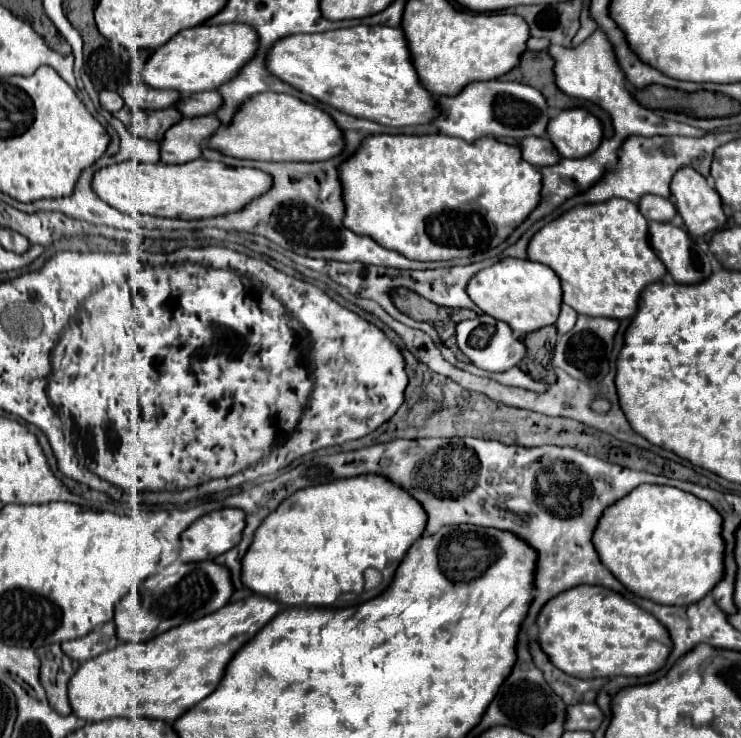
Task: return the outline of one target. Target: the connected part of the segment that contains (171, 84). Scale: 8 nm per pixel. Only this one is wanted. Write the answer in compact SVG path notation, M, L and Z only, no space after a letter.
M226 23L226 25L196 25L186 31L176 33L168 43L158 47L148 61L142 65L142 81L152 89L174 89L180 95L192 95L200 91L218 89L220 83L226 83L252 59L256 53L258 35L252 27L244 23Z

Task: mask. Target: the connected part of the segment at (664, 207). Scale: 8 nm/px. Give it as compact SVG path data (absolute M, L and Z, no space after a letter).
M642 195L638 209L648 221L672 221L676 215L674 203L660 195Z

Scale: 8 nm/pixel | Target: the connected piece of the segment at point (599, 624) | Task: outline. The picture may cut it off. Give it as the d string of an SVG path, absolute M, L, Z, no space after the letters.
M598 585L572 587L552 597L540 609L536 625L538 625L538 643L542 651L548 655L550 663L556 665L566 675L576 675L578 679L594 679L594 677L612 679L618 675L626 675L626 677L648 675L664 665L668 651L672 649L668 631L664 631L664 625L660 625L654 615L648 615L648 611L626 601L620 593Z

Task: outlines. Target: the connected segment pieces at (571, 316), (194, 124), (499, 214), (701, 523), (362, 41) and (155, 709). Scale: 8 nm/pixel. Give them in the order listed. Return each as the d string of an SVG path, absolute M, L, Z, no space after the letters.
M562 303L560 317L558 317L558 321L556 321L558 333L566 333L566 331L570 331L570 329L574 327L574 323L576 323L576 317L578 317L578 313L576 313L572 307L568 307L566 303Z
M214 115L182 119L164 133L160 143L160 161L176 165L202 157L200 145L208 141L218 127L220 121Z
M436 133L436 135L368 135L368 139L364 139L356 151L356 155L348 157L346 161L342 161L338 165L338 175L340 175L340 183L342 183L342 199L344 199L344 227L348 227L350 231L358 233L358 235L368 235L372 237L378 245L398 251L408 259L416 259L416 261L448 261L448 259L456 259L456 257L470 257L476 251L484 251L488 247L496 247L500 245L512 231L514 227L518 227L532 211L532 207L536 207L536 191L540 191L540 171L526 163L520 155L520 149L516 145L508 145L508 143L500 143L494 137L480 137L474 143L462 141L458 137L450 137L444 133Z
M640 485L602 513L594 531L594 545L604 567L608 567L612 575L616 575L616 579L636 595L656 603L688 605L710 593L720 581L720 575L724 575L724 541L720 537L720 529L722 517L718 511L692 493L676 487Z
M354 25L334 29L326 33L298 33L278 39L266 55L266 69L288 83L290 87L330 105L338 111L348 111L360 119L372 119L374 123L388 127L406 127L418 123L432 123L438 115L436 101L418 81L416 69L410 59L410 51L404 33L398 27L388 25Z
M252 595L196 621L182 623L144 643L120 643L118 647L84 661L68 681L68 699L72 713L84 721L104 721L114 717L126 719L160 719L176 721L192 703L200 703L216 689L224 675L228 659L244 645L280 605Z

